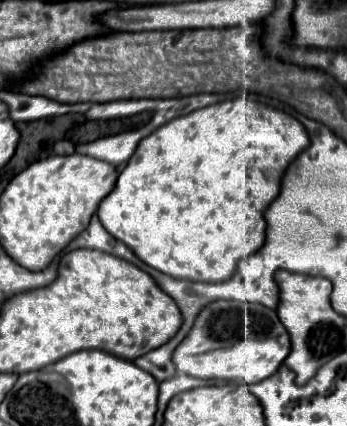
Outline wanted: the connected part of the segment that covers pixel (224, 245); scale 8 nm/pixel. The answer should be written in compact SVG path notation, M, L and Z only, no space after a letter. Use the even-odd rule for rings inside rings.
M242 94L233 98L233 100L225 100L225 102L217 102L213 106L205 106L201 110L195 110L187 116L179 116L167 124L163 124L161 128L157 128L155 132L151 132L147 138L143 138L135 150L135 154L129 158L125 170L119 174L117 186L115 190L103 198L103 202L99 204L97 216L101 220L101 224L105 226L107 232L111 232L117 240L121 240L123 244L127 244L137 256L139 260L143 260L147 266L161 270L163 274L169 274L173 278L181 278L181 280L193 280L193 282L221 282L227 280L229 276L233 276L233 268L237 268L237 262L241 258L247 258L251 254L255 254L263 242L265 242L265 208L277 198L279 194L279 186L281 186L281 176L285 172L285 168L289 166L289 162L303 152L309 146L309 134L305 130L305 126L289 116L283 110L271 108L267 104L260 103L247 94Z

